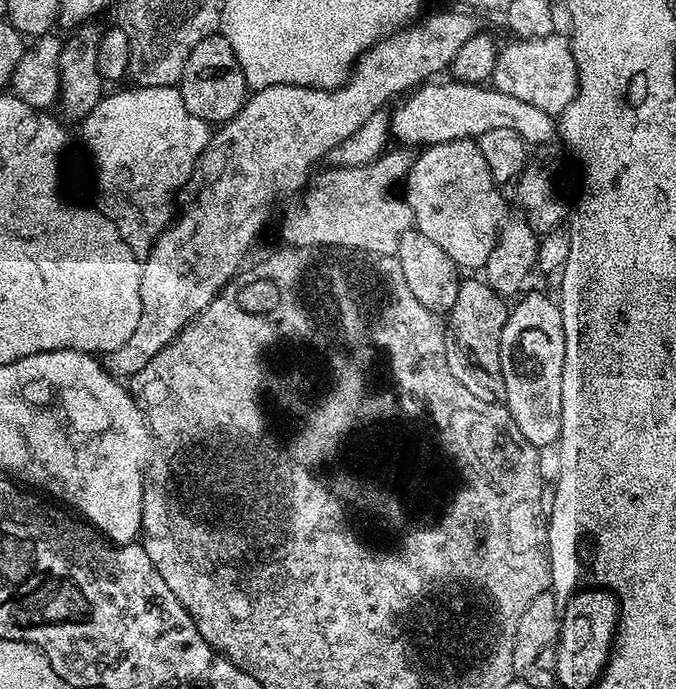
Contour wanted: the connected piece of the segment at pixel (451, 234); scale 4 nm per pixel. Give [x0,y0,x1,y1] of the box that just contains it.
[406,139,506,270]

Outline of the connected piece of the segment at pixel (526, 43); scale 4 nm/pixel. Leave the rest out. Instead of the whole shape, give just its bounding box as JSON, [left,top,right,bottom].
[491,34,578,114]

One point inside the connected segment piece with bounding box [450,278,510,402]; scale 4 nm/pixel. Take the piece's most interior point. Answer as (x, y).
(478, 314)

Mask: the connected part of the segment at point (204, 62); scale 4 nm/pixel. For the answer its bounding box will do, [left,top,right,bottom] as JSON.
[178,34,250,126]

